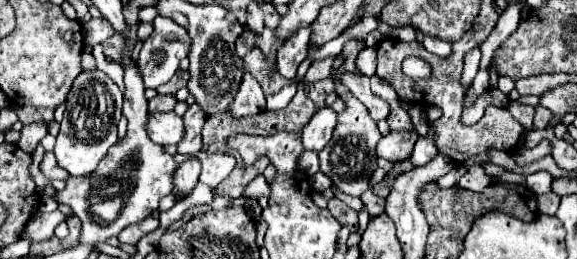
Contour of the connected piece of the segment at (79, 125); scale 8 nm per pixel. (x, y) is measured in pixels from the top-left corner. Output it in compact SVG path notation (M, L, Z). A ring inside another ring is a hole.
M82 71L68 95L66 113L62 119L62 129L56 137L54 155L62 169L70 175L94 173L108 149L118 141L116 125L122 117L122 91L118 85L102 71Z

